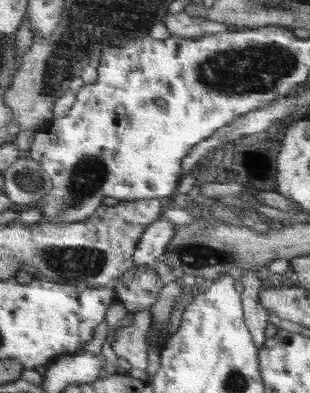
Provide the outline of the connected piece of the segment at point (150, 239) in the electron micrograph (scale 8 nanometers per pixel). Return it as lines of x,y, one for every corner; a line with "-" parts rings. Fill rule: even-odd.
162,217
160,220
149,224
137,244
137,250
134,251
136,264
154,269
165,285
175,281
177,277
173,274
173,269
170,266
164,262
159,262
159,258
164,254
165,248
174,235
175,225
166,217

